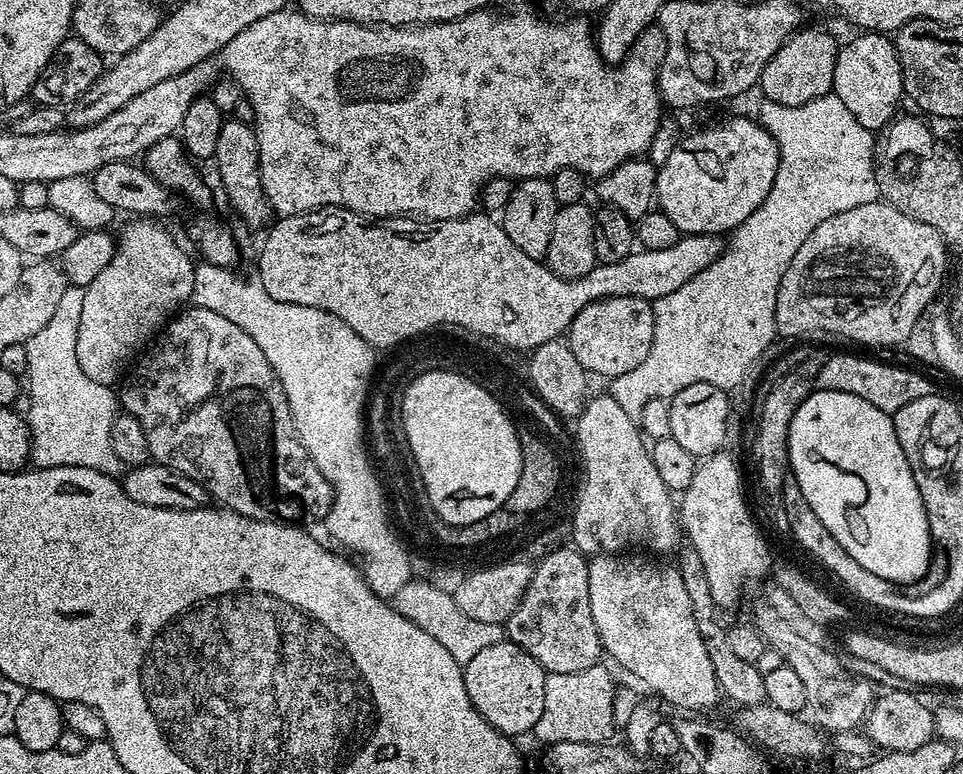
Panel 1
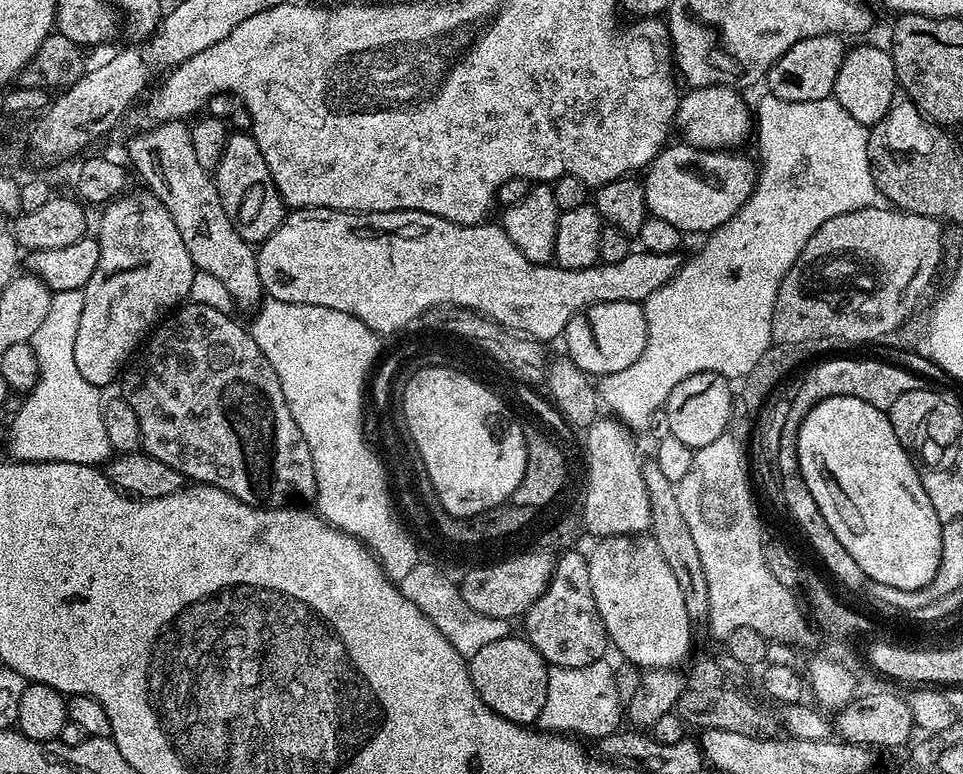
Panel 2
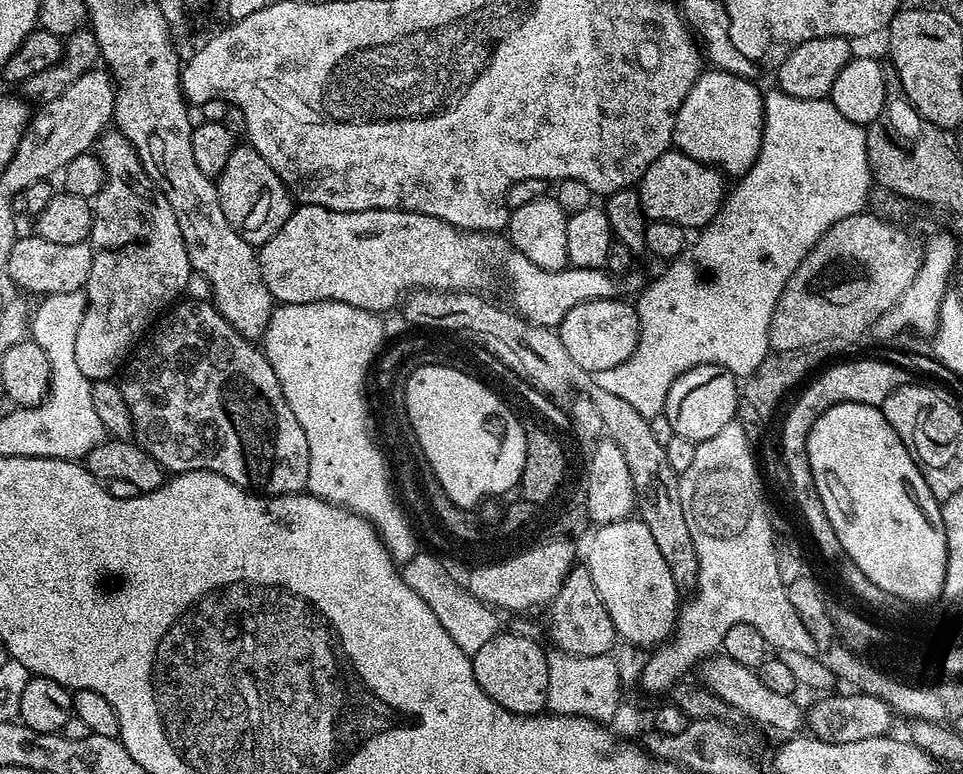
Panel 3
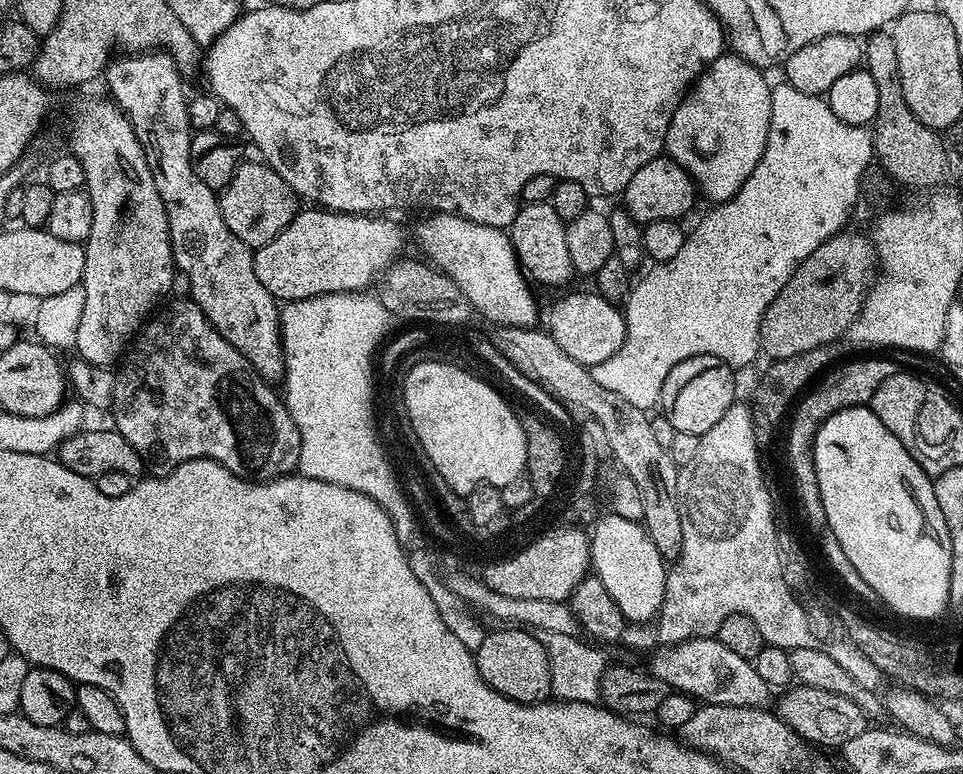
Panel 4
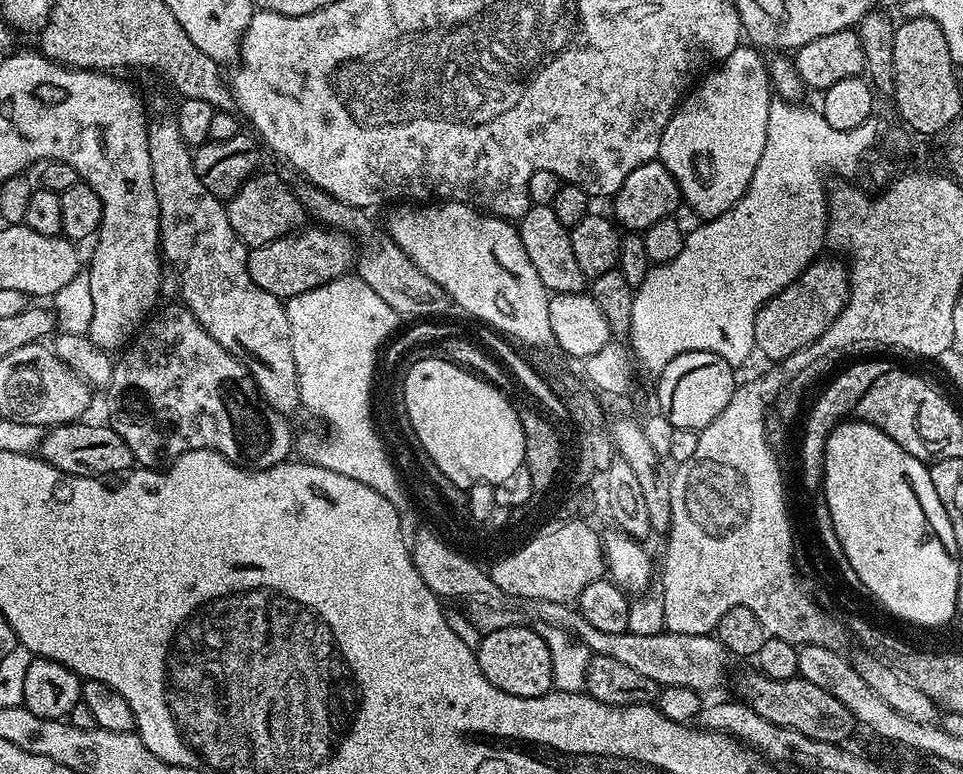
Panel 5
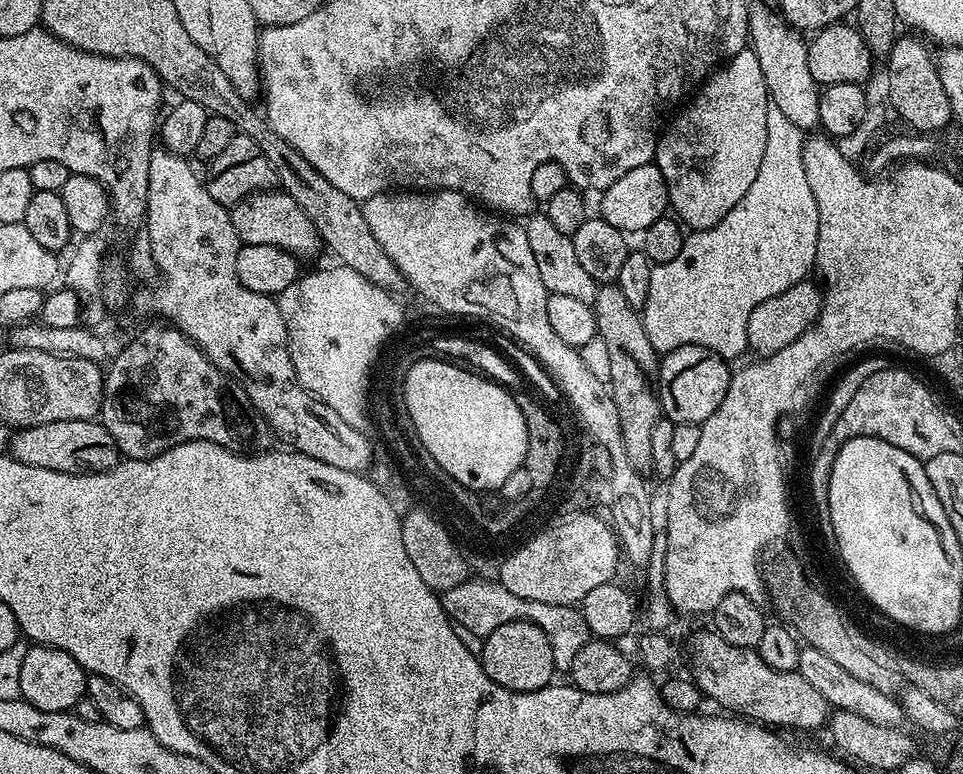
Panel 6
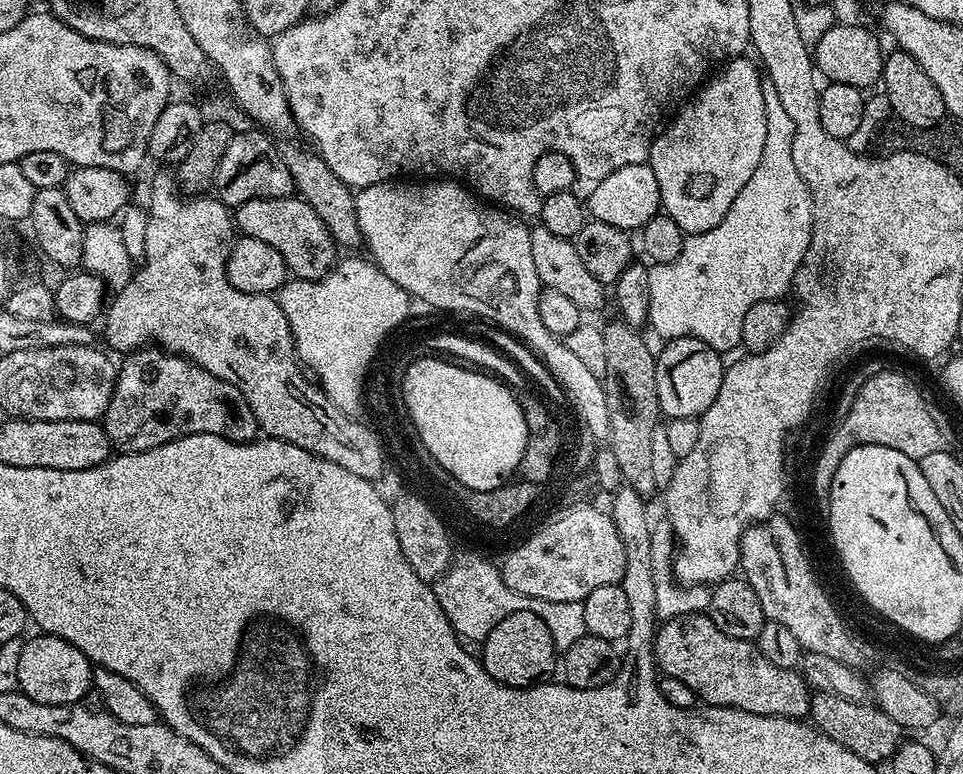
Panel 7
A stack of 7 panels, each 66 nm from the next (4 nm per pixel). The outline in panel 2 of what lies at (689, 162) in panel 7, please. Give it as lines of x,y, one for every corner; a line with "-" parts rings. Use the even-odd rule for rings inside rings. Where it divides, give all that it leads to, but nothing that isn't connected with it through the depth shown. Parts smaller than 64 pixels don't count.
711,84
705,88
693,88
685,91
680,98
680,108
676,111
678,132
682,135
683,143
693,144
696,148
711,148
713,150
736,150
741,147
744,139
751,137
754,132
754,112
743,100
741,93
735,88
727,88
725,84

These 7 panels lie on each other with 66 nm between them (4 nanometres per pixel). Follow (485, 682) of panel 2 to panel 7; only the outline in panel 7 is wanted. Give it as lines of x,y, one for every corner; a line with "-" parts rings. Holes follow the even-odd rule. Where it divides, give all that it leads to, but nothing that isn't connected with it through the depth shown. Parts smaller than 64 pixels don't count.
519,612
510,614
490,630
490,634
483,641
484,655
482,663
484,669
500,684
511,688
530,688
539,684
552,671
558,668
558,649
554,638
550,638
550,630
546,630
546,622
538,618
538,614

